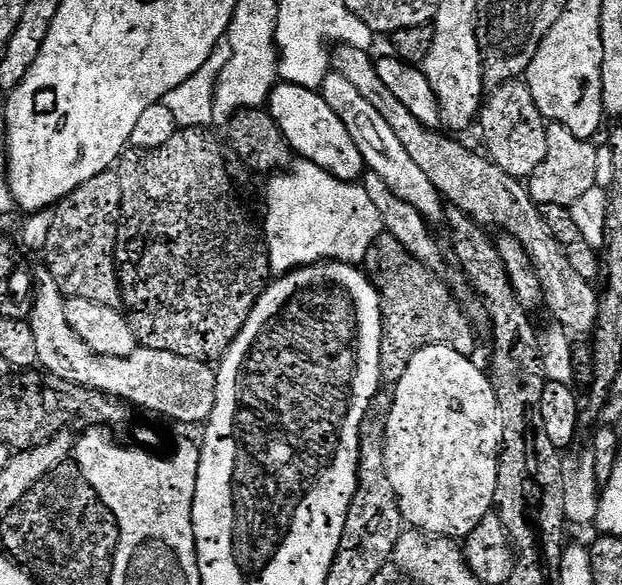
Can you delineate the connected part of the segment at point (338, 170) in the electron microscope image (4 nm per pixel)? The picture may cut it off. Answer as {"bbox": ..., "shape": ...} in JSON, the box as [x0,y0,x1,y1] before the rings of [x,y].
{"bbox":[269,82,365,183],"shape":[[[276,82],[269,100],[271,117],[278,125],[283,140],[291,146],[292,152],[300,160],[317,165],[346,183],[362,180],[365,164],[361,157],[361,149],[349,137],[349,129],[345,129],[341,117],[329,109],[319,91],[310,91],[292,83]]]}

